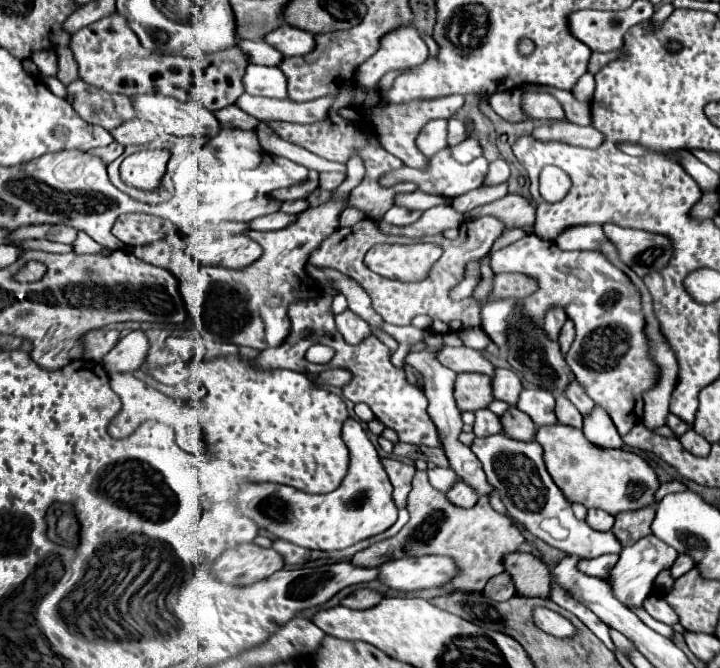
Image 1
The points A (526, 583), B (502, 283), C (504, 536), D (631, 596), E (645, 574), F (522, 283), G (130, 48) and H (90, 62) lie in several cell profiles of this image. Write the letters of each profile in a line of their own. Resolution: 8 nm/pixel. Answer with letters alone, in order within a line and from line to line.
A
B F
C
D E
G H

